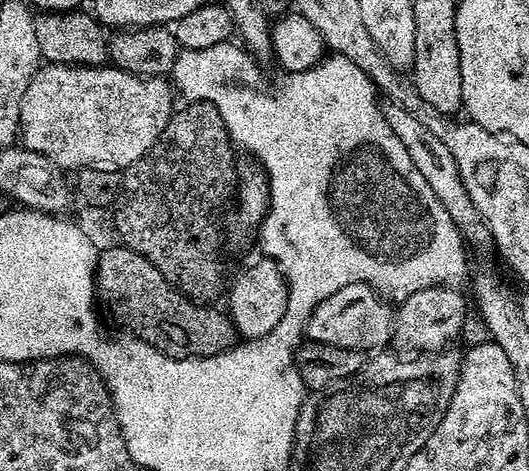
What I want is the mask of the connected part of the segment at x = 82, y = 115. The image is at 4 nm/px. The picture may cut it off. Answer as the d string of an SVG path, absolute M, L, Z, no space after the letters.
M46 63L35 72L19 107L20 135L24 147L53 161L58 169L78 171L99 167L125 170L147 153L175 112L175 92L164 77L144 77L113 64L81 66Z

